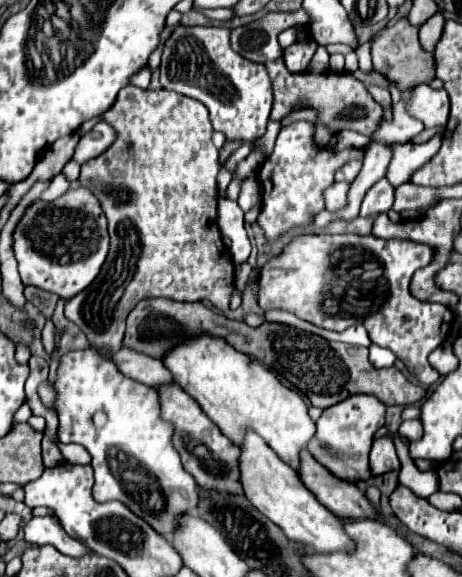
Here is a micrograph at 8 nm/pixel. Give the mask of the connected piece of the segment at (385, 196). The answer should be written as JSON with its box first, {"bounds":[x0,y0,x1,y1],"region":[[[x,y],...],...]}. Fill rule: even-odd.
{"bounds":[360,179,394,217],"region":[[[380,179],[378,183],[374,183],[364,201],[362,201],[362,209],[360,209],[360,215],[366,217],[366,215],[376,215],[376,213],[386,213],[390,211],[394,205],[394,187],[388,183],[388,179]]]}

